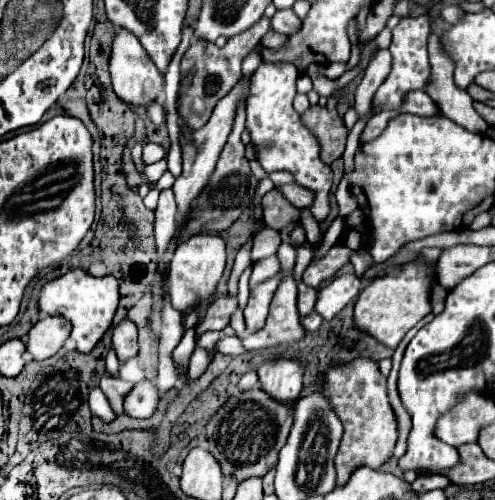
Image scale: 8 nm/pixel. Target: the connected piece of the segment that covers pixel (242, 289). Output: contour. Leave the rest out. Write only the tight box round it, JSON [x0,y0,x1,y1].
[238,264,252,308]

